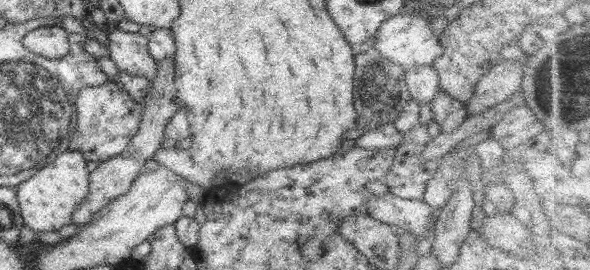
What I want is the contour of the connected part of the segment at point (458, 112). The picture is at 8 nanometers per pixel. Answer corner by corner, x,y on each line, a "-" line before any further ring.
441,90
429,106
434,114
433,120
439,124
441,133
449,134
449,132
457,130
468,117
464,104
454,100

